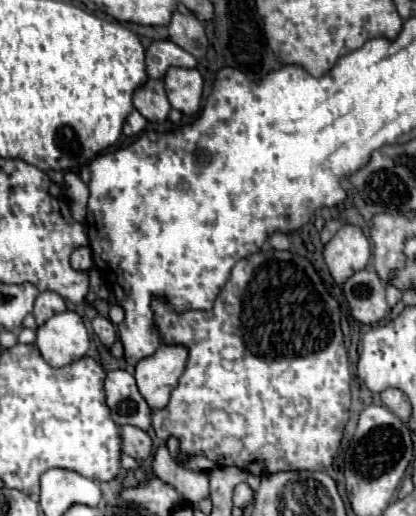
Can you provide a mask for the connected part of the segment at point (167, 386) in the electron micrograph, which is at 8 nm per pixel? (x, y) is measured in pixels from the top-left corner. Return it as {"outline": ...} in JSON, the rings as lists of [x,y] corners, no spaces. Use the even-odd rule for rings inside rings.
{"outline":[[[162,344],[152,356],[136,364],[136,382],[150,408],[162,408],[186,368],[188,348],[182,344]]]}

